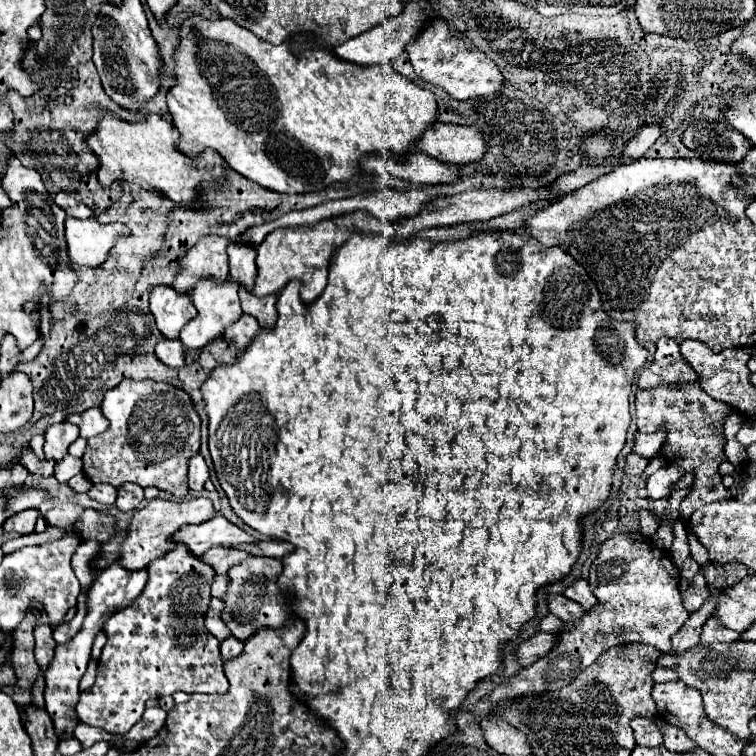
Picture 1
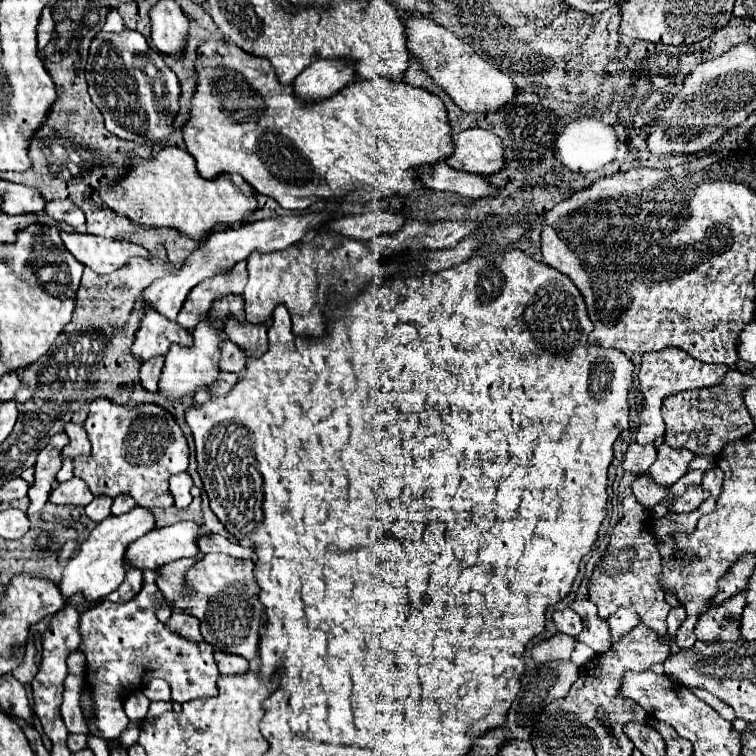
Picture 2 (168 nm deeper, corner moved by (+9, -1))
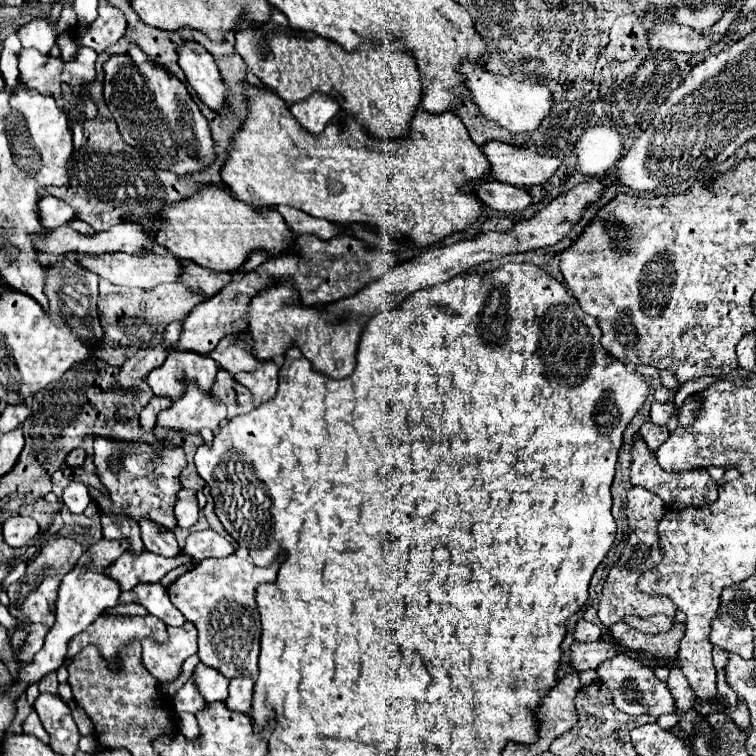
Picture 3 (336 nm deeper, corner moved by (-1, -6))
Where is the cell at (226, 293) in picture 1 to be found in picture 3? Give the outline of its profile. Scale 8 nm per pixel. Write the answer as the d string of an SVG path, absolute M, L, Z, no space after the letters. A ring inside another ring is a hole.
M195 380L185 382L181 396L157 416L155 436L161 440L169 440L169 430L183 432L215 432L221 426L221 420L227 418L227 406L213 396L213 392L205 392L199 388Z

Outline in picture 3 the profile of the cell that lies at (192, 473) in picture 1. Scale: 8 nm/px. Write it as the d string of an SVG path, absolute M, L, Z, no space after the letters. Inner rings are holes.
M181 488L177 492L175 516L177 516L177 526L181 526L181 528L191 528L197 522L199 506L197 506L195 494L197 492L195 490L189 490L189 488Z

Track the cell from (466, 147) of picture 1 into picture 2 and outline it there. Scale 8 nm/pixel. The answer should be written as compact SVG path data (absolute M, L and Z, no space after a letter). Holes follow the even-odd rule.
M467 129L453 137L455 153L447 159L449 167L477 173L495 175L505 165L501 139L485 129Z

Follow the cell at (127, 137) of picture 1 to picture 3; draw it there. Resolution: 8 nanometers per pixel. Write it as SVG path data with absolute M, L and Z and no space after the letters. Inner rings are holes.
M201 184L195 194L161 206L155 242L179 258L219 272L237 272L251 250L265 250L277 256L291 248L293 232L277 210L265 212L235 198L227 188Z

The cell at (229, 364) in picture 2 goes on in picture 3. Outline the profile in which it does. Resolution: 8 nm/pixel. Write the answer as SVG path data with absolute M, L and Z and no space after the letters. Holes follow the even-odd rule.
M219 368L215 386L213 386L211 390L215 390L215 394L217 394L221 400L225 400L225 404L229 406L229 404L235 404L235 388L233 388L235 384L237 384L237 380L235 380L233 376L229 376L227 370Z

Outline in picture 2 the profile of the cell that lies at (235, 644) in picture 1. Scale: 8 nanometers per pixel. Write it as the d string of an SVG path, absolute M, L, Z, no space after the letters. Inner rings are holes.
M217 651L215 661L219 665L221 675L243 675L249 671L249 661L239 655L229 655L229 653Z

